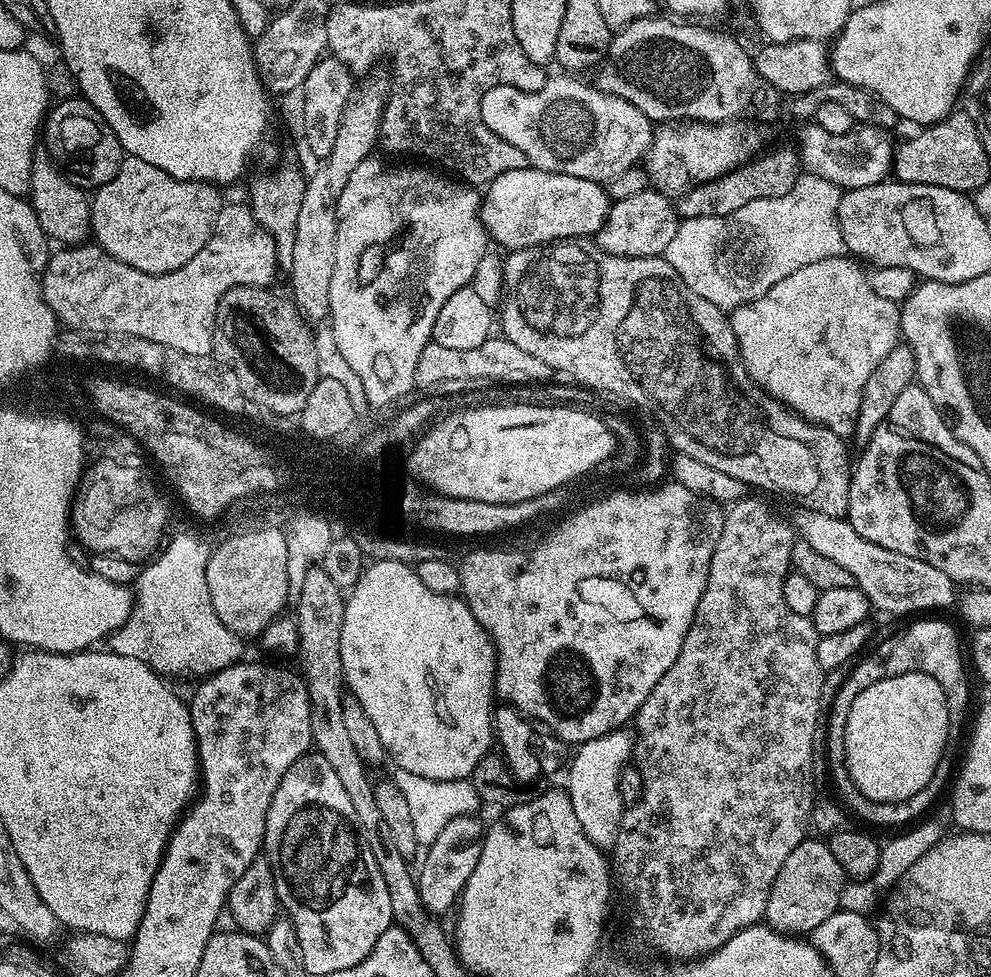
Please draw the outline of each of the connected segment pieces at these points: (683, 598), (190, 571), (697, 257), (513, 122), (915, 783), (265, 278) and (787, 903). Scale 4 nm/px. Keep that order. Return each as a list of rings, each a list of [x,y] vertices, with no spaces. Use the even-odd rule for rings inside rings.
[[[664,482],[640,492],[612,492],[593,504],[568,516],[537,548],[524,552],[499,552],[496,548],[480,548],[464,561],[459,561],[460,586],[463,599],[476,621],[488,632],[496,648],[496,690],[513,708],[525,717],[537,716],[549,733],[564,741],[568,746],[579,746],[590,739],[606,735],[612,729],[623,729],[635,717],[636,711],[646,702],[650,690],[658,686],[658,678],[674,666],[678,650],[692,625],[702,590],[710,570],[710,558],[718,542],[718,534],[724,525],[721,509],[711,500],[701,499],[686,486],[675,482]]]
[[[188,532],[170,540],[163,545],[162,551],[155,559],[145,563],[139,569],[134,581],[132,613],[122,627],[117,628],[111,636],[107,637],[106,644],[114,654],[126,658],[138,658],[143,664],[149,664],[165,678],[173,678],[172,676],[207,678],[214,672],[228,668],[231,664],[241,663],[245,659],[245,641],[241,637],[235,636],[224,625],[222,618],[218,618],[218,614],[214,614],[210,590],[206,586],[209,545],[204,545],[198,537],[191,536]]]
[[[801,174],[797,176],[792,189],[778,198],[750,202],[750,206],[742,206],[742,210],[734,210],[734,214],[725,216],[681,219],[662,258],[670,262],[676,276],[682,278],[682,282],[686,282],[694,294],[702,294],[706,302],[714,302],[714,306],[725,310],[740,308],[743,304],[762,298],[762,294],[782,282],[782,278],[790,278],[794,270],[802,270],[802,266],[810,266],[810,262],[818,262],[822,258],[845,255],[842,230],[838,226],[838,202],[841,195],[841,189],[826,178]]]
[[[560,75],[564,76],[545,79],[542,90],[533,92],[523,92],[514,86],[494,86],[486,90],[480,99],[482,122],[486,122],[486,126],[498,134],[498,138],[510,142],[510,146],[518,146],[518,150],[526,154],[531,167],[540,168],[544,172],[607,182],[614,178],[614,174],[622,174],[622,170],[637,167],[652,144],[653,121],[648,120],[642,110],[622,98],[599,92],[591,83],[583,84],[580,81],[583,79],[575,75]]]
[[[922,672],[887,675],[862,690],[850,708],[845,764],[862,795],[880,804],[897,804],[928,785],[949,744],[947,698],[942,686]]]
[[[225,203],[206,246],[186,266],[166,274],[134,270],[92,242],[59,250],[49,255],[40,285],[44,300],[65,329],[137,336],[201,358],[212,351],[218,302],[231,288],[269,287],[278,273],[274,238],[254,218],[247,203]]]
[[[805,838],[782,862],[782,870],[778,870],[778,878],[774,878],[774,886],[770,889],[770,898],[766,902],[764,920],[767,927],[786,936],[803,937],[811,934],[815,928],[830,914],[840,908],[840,895],[846,885],[846,877],[842,866],[838,866],[838,858],[830,854],[827,843],[823,839]]]

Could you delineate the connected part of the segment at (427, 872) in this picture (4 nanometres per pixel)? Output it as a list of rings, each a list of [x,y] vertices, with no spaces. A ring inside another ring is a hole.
[[[471,815],[452,819],[425,851],[427,854],[422,868],[420,872],[418,870],[416,876],[417,884],[424,908],[435,916],[442,916],[442,913],[455,907],[466,882],[477,868],[484,846],[486,828],[476,819],[478,818]]]

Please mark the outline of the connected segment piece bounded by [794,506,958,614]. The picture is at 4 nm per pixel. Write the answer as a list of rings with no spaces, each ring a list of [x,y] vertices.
[[[815,506],[800,507],[804,508],[797,510],[796,520],[794,519],[799,539],[814,546],[818,554],[833,559],[838,566],[845,567],[853,574],[858,589],[866,594],[869,605],[875,611],[878,609],[888,614],[908,614],[944,608],[955,603],[958,596],[957,585],[942,570],[928,562],[922,562],[921,559],[899,554],[862,538],[845,517],[822,514]]]

